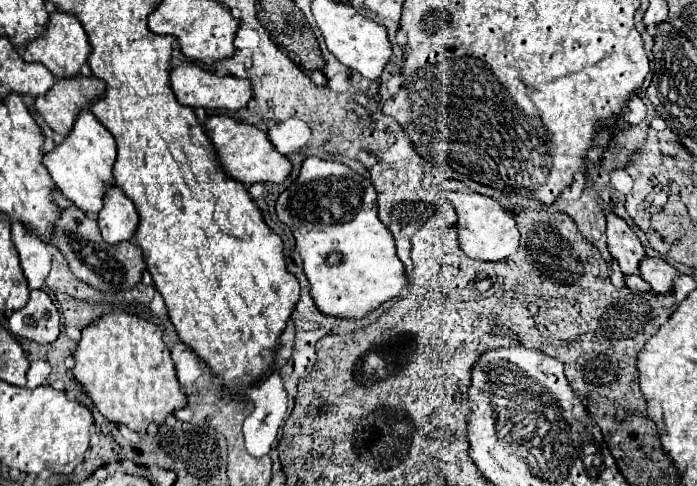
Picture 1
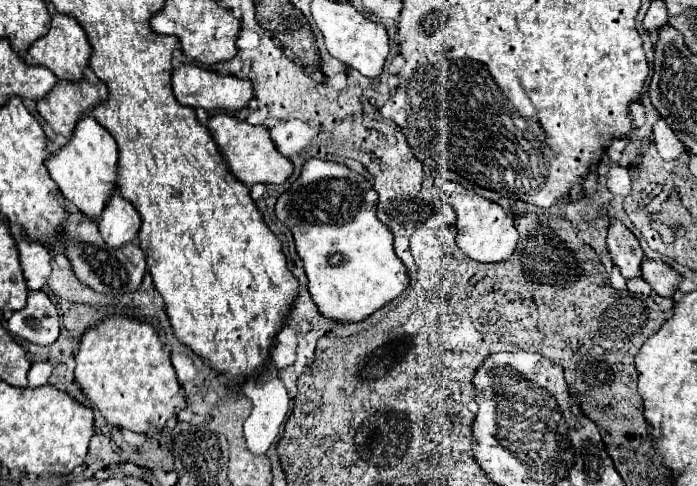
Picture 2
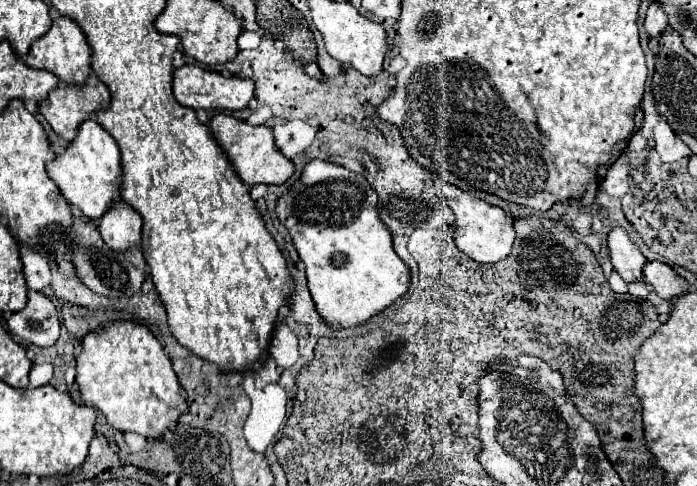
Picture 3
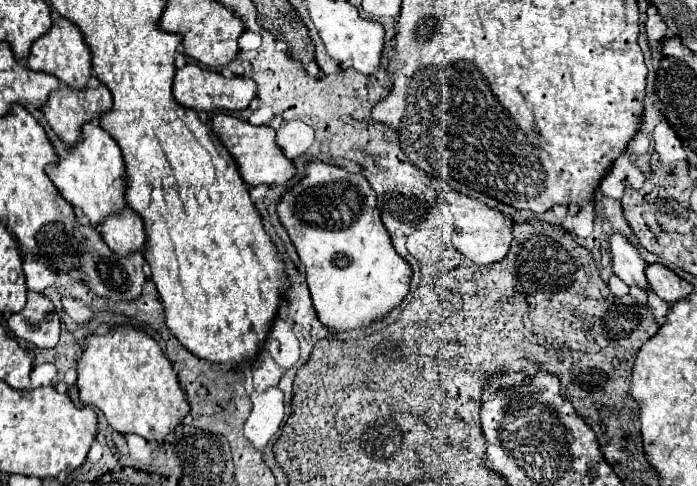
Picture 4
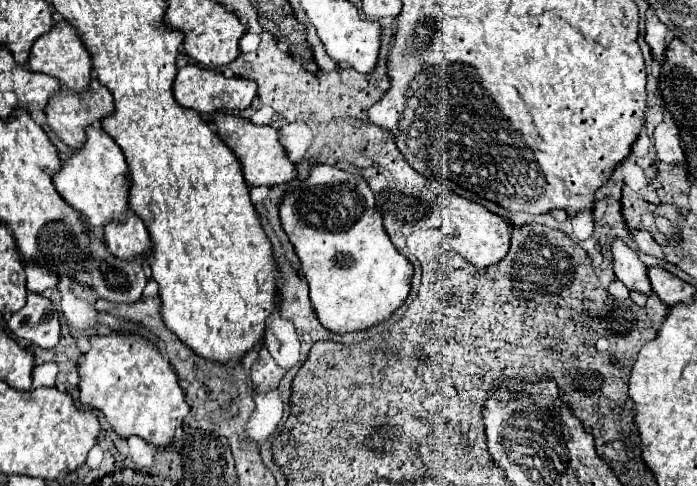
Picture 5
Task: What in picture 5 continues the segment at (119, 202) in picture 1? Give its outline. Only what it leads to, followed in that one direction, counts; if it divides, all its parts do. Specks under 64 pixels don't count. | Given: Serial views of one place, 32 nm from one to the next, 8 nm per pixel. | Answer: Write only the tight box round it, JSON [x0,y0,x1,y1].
[104,210,150,258]

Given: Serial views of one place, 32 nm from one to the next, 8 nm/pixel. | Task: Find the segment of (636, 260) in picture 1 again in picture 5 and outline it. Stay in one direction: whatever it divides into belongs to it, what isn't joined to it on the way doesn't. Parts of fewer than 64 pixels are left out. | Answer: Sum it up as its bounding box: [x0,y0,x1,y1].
[612,238,650,294]

